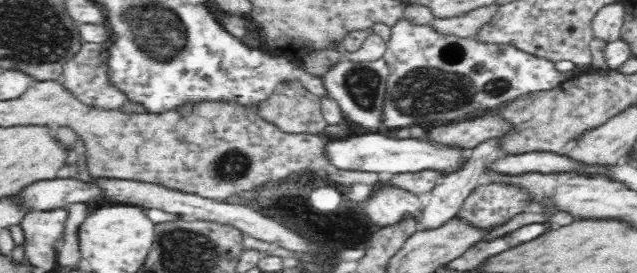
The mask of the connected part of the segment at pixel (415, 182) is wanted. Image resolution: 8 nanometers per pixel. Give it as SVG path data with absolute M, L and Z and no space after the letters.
M422 170L415 173L399 173L390 174L380 184L380 188L373 187L369 196L376 195L377 191L381 189L388 189L389 187L397 187L397 189L403 189L403 191L411 192L413 195L425 198L429 192L437 186L437 180L439 177L444 177L452 172L442 172L435 170Z

